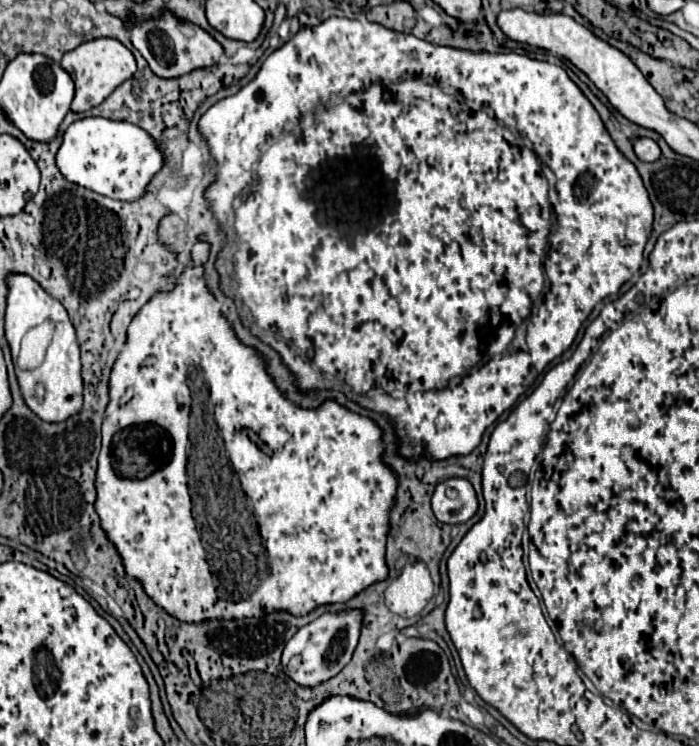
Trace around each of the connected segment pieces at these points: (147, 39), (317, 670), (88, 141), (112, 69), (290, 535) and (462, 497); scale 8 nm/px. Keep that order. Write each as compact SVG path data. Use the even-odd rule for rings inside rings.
M163 13L157 21L149 21L141 25L131 23L129 31L131 31L133 47L145 57L151 71L163 79L181 77L185 73L191 73L193 69L213 67L223 55L221 43L217 43L211 35L207 35L207 31L195 27L193 23L179 23L179 19L171 19L171 15L167 13Z
M359 609L343 611L343 613L325 613L311 621L309 625L301 627L285 645L281 665L283 671L301 687L315 687L331 677L335 677L349 661L357 647L361 629L361 615Z
M85 117L69 125L63 135L63 145L57 151L57 167L67 181L129 203L145 195L147 185L163 165L165 155L147 131L133 123L111 121L105 117Z
M109 37L93 39L93 41L87 41L87 43L79 45L75 51L69 51L67 55L63 55L59 65L75 81L75 99L71 103L73 113L85 113L85 111L97 107L99 103L103 103L137 69L133 53L121 41L109 39Z
M197 241L193 243L189 255L193 261L193 267L185 267L173 283L173 289L169 291L157 291L133 317L133 321L127 327L127 341L117 357L117 361L111 367L109 375L109 403L105 407L105 419L101 427L103 445L99 453L99 465L95 477L95 511L101 521L101 529L105 531L107 539L115 545L125 575L135 577L145 593L171 617L185 621L185 623L201 623L211 619L245 619L245 617L263 617L273 611L287 611L295 617L311 613L319 605L331 605L331 603L347 603L357 593L367 589L373 583L385 581L389 577L389 567L385 563L385 543L387 535L391 531L389 523L389 511L395 505L397 485L399 477L397 473L383 461L383 431L381 427L359 413L349 411L347 407L339 405L335 399L323 401L315 409L301 409L299 405L291 403L275 385L275 381L267 373L267 363L259 351L255 351L249 345L243 345L237 337L231 321L225 317L227 305L219 303L215 295L209 291L205 283L205 263L209 259L209 243ZM131 423L163 423L167 431L171 431L171 439L175 439L175 455L163 457L163 465L157 469L155 475L149 475L147 479L119 479L115 471L111 471L111 435L115 431L121 431L123 427L129 427ZM189 489L197 489L197 515L193 513L193 499L189 495Z
M447 479L435 487L433 511L441 523L459 525L477 513L477 493L467 479Z

